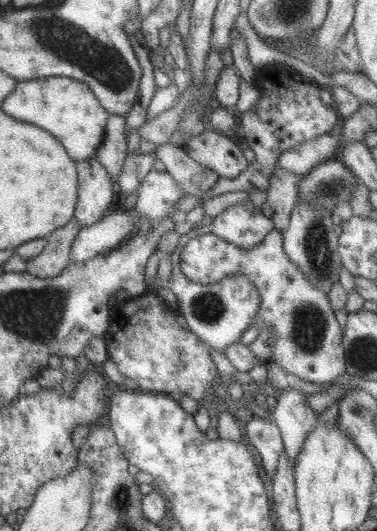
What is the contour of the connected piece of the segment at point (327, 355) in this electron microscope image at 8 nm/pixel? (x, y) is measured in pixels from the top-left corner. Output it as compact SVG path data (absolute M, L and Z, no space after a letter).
M274 229L265 236L261 243L251 247L251 249L241 249L230 243L225 243L221 238L207 234L194 237L187 242L181 255L179 255L179 268L181 274L191 282L197 284L213 284L225 276L245 276L259 296L259 311L252 322L253 326L258 328L259 332L265 326L271 326L275 334L275 343L273 343L272 355L269 356L269 362L280 366L282 370L303 380L306 385L317 386L317 389L325 384L332 384L345 373L344 350L342 349L342 334L337 321L335 321L333 309L329 305L329 298L319 289L311 287L309 281L301 275L301 271L287 259L283 253L282 234Z

